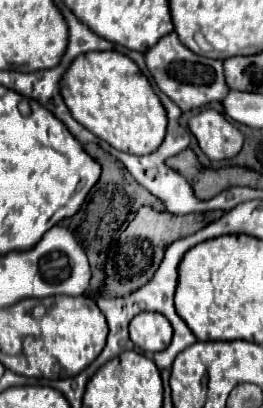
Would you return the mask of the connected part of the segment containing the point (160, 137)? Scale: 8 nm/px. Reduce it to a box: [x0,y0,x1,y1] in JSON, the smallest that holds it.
[60,51,168,155]

